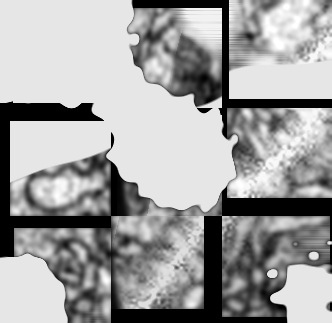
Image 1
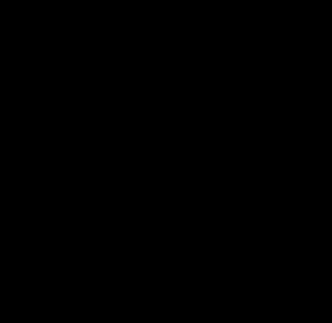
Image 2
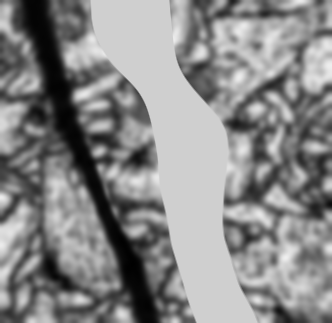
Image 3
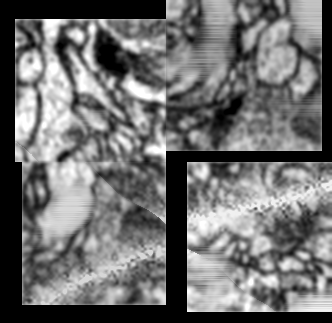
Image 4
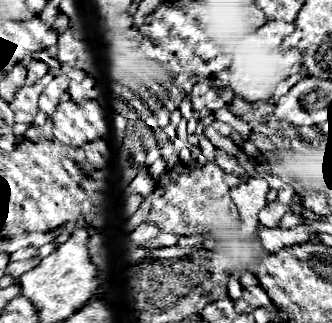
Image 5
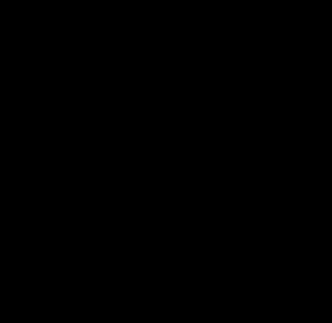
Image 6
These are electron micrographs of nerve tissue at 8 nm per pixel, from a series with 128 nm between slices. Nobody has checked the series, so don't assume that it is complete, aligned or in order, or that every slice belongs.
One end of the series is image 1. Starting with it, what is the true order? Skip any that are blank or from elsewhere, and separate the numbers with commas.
1, 5, 3, 4

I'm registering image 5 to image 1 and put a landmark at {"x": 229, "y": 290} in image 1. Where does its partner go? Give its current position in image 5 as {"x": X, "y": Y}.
{"x": 253, "y": 299}

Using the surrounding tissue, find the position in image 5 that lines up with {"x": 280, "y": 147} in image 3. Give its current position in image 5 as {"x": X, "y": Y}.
{"x": 216, "y": 147}

